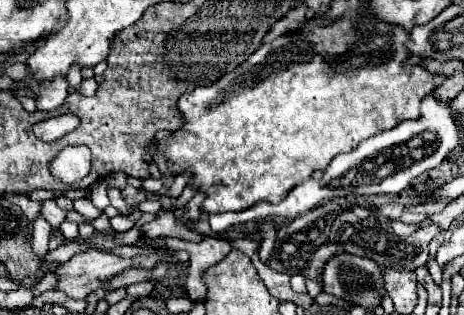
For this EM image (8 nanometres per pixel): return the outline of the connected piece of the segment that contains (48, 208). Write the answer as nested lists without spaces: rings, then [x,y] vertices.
[[[44,200],[44,202],[42,202],[42,212],[40,212],[40,214],[44,216],[46,222],[50,222],[52,228],[58,228],[58,226],[60,226],[62,222],[66,222],[66,220],[76,222],[76,224],[84,222],[84,216],[80,216],[76,210],[64,212],[64,210],[60,210],[60,208],[56,206],[54,200]]]

